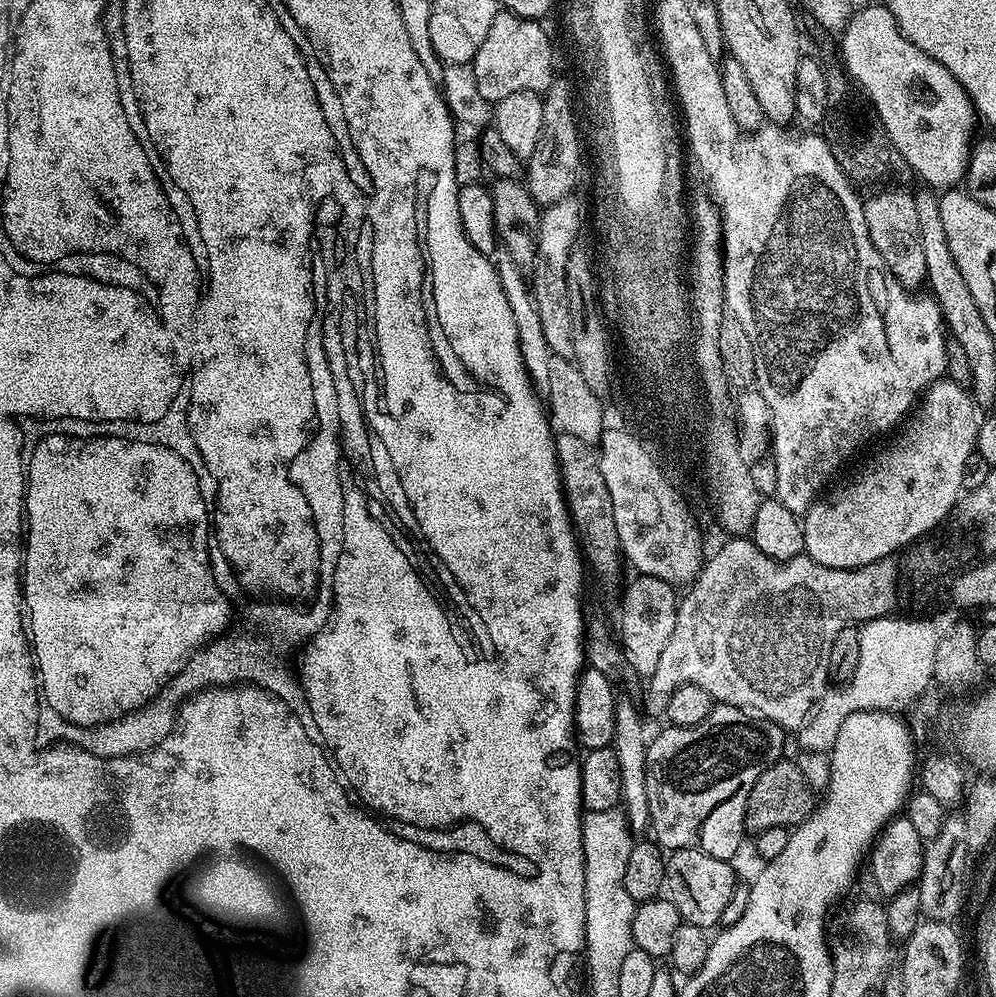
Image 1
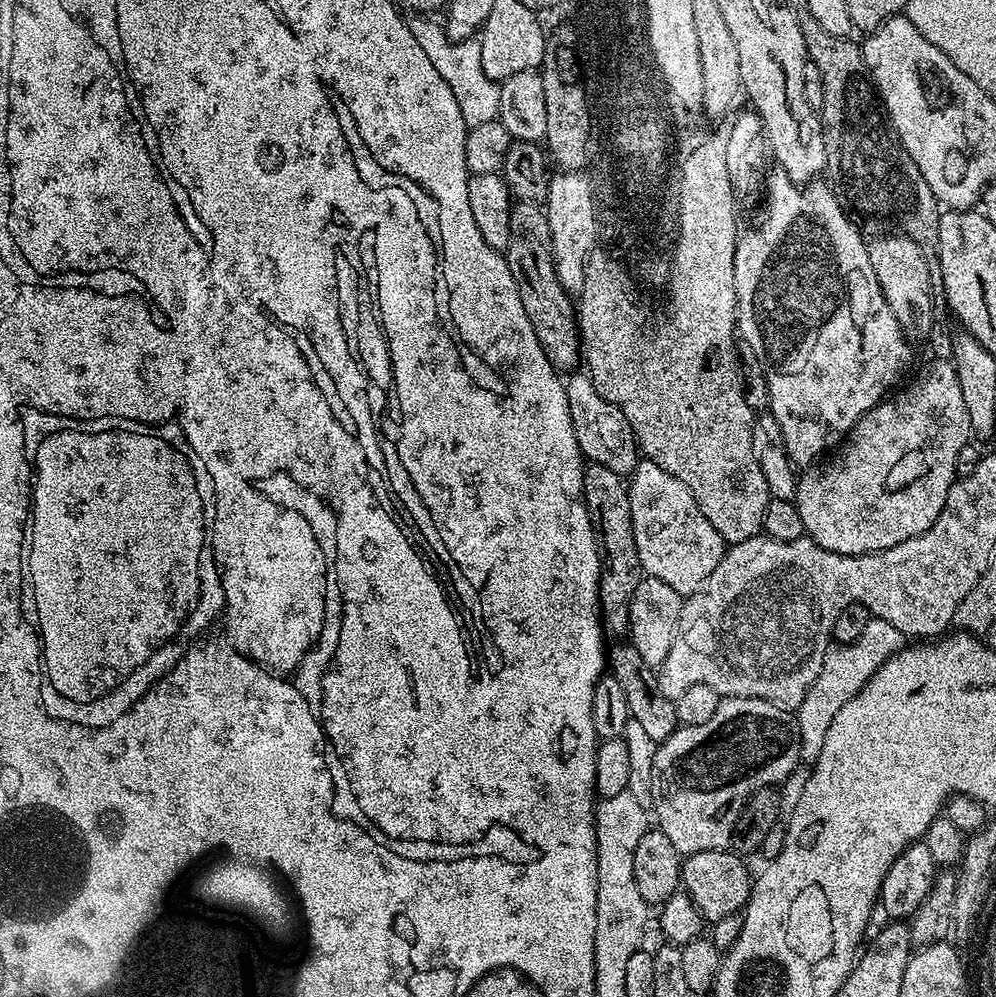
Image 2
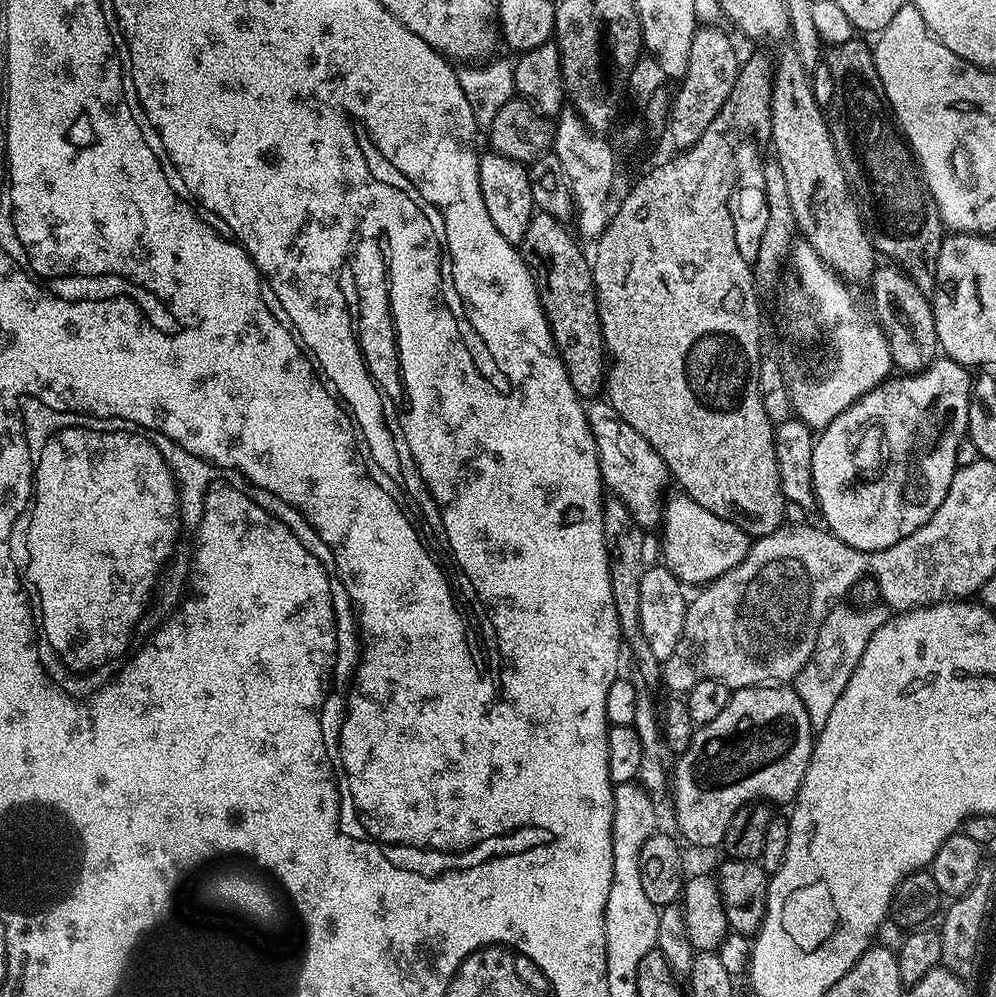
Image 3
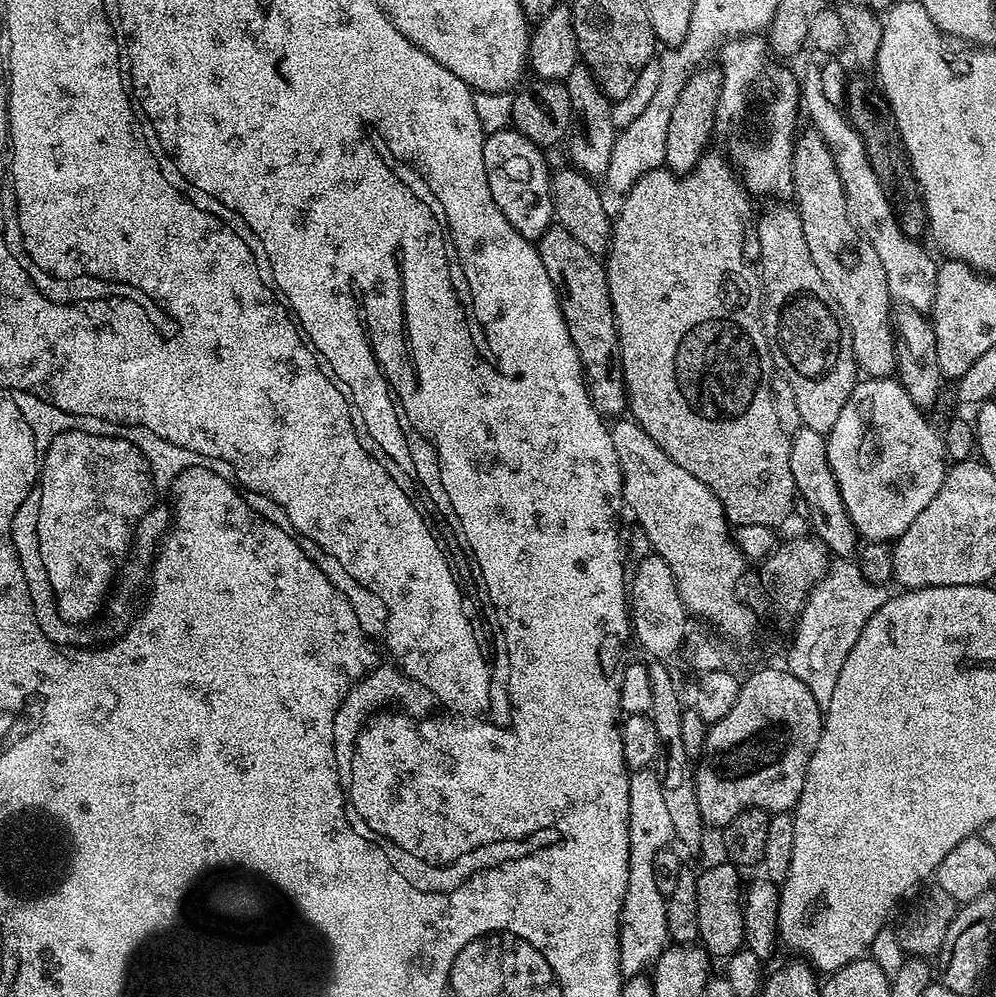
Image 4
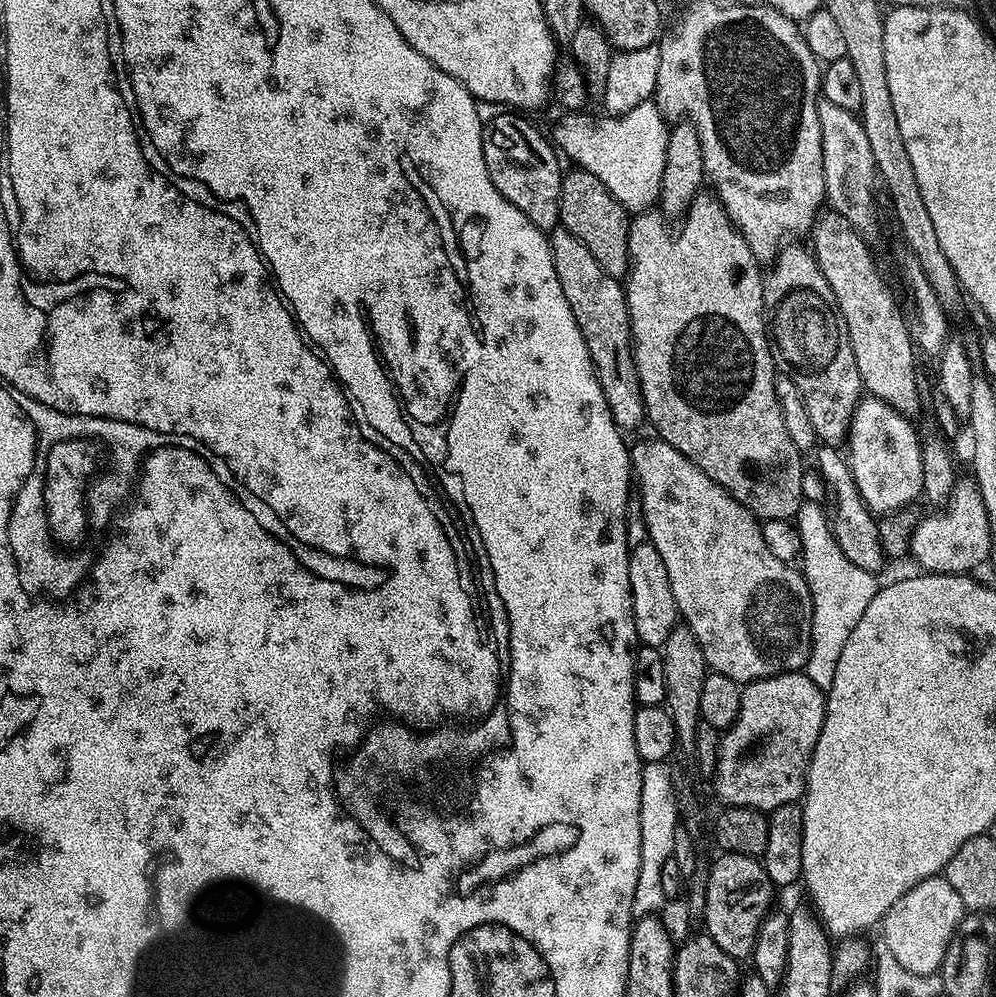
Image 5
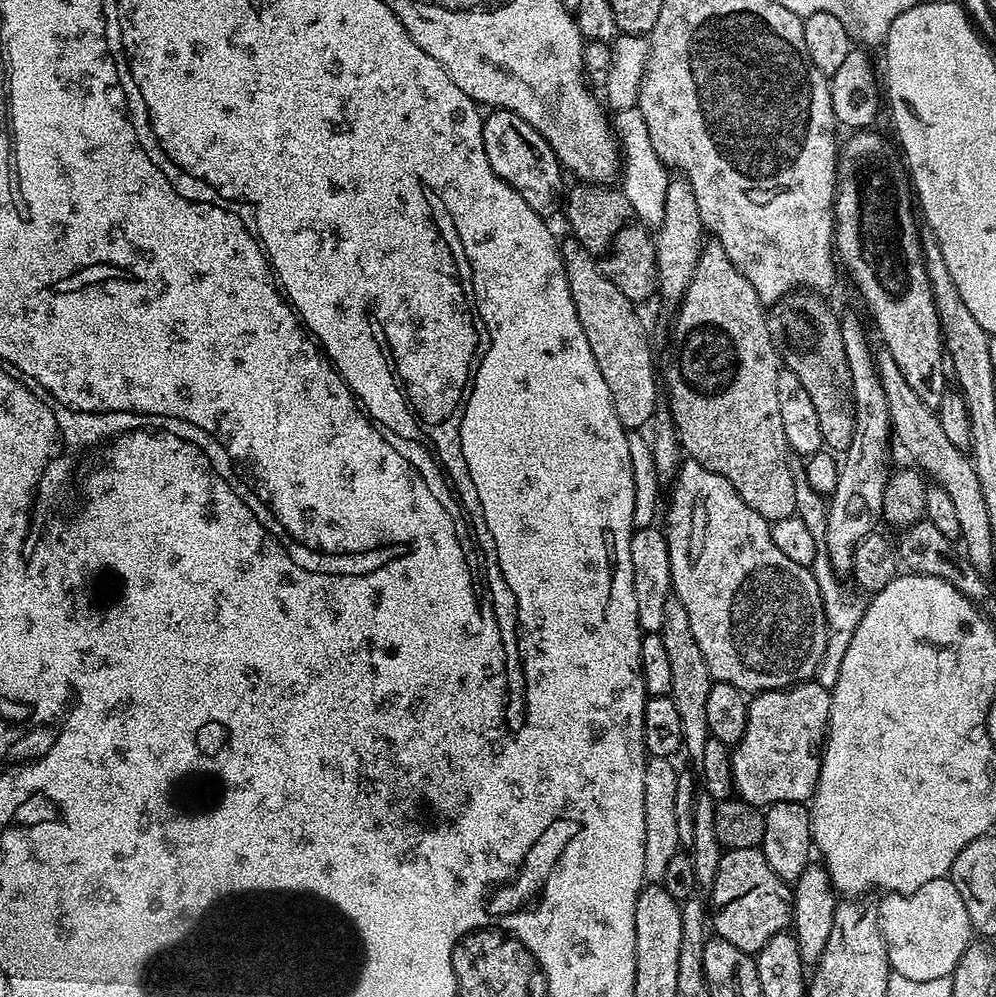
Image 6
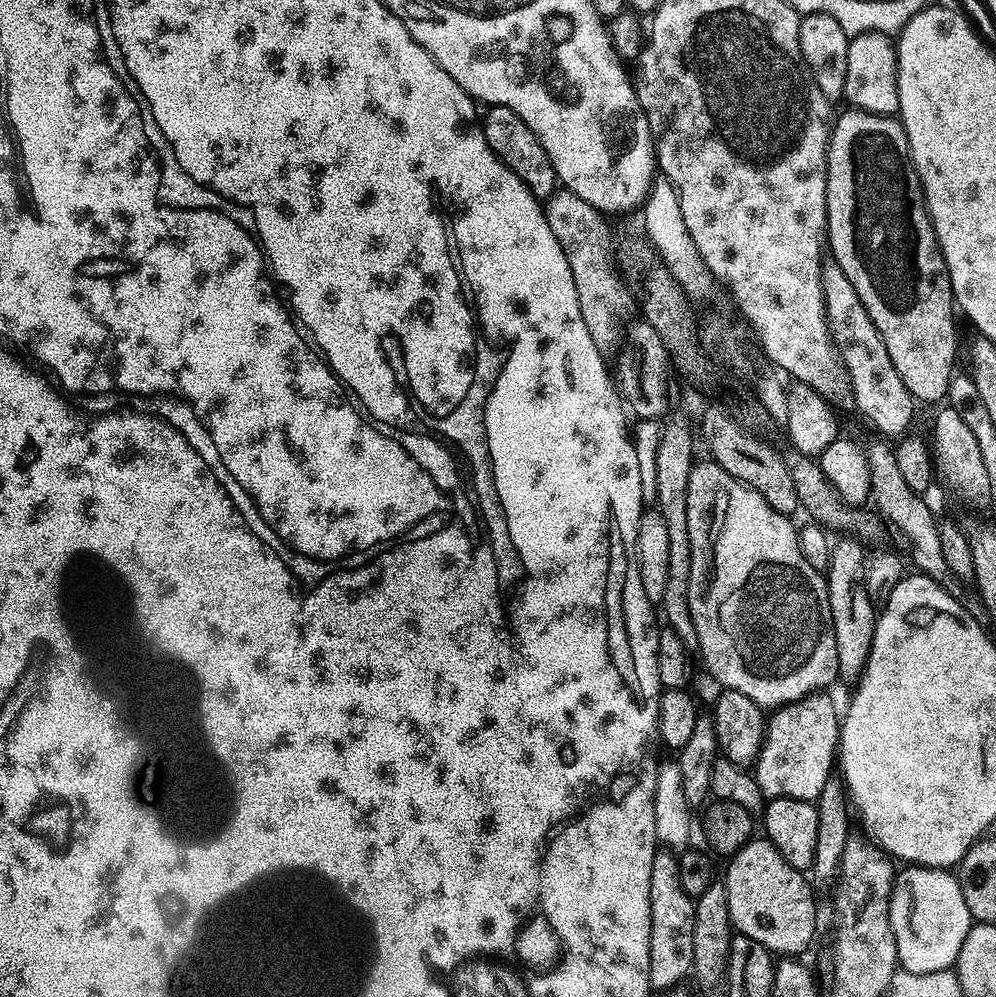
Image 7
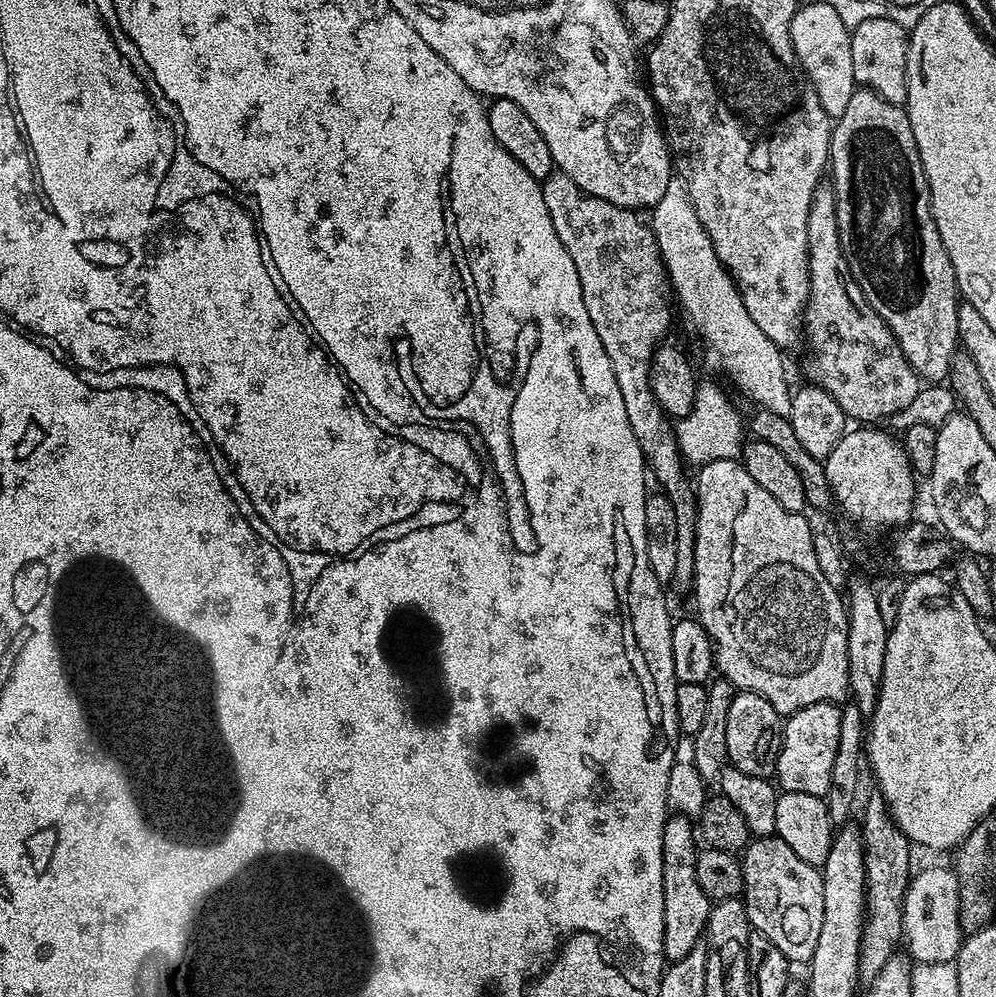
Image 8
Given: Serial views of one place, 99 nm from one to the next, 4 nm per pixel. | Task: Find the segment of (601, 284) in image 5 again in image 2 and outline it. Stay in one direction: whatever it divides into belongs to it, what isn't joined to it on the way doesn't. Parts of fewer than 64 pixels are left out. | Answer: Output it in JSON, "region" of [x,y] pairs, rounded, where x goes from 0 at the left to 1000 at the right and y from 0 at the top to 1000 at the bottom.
{"region":[[[515,204],[508,260],[512,275],[516,275],[516,283],[522,292],[524,307],[528,307],[528,319],[532,319],[532,327],[536,327],[536,335],[548,359],[563,375],[581,370],[584,365],[584,352],[582,327],[578,322],[579,306],[575,298],[574,301],[570,298],[573,297],[571,290],[567,289],[558,277],[550,214],[541,204]]]}

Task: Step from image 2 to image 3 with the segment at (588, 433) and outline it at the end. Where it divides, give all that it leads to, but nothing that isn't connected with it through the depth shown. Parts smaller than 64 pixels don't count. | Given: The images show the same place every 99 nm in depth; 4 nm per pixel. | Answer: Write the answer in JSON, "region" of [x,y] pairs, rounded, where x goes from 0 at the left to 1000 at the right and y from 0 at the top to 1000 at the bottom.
{"region":[[[595,400],[589,406],[588,412],[590,426],[600,451],[607,490],[613,491],[613,494],[629,507],[644,530],[658,531],[664,525],[665,503],[669,497],[667,488],[673,485],[670,467],[655,450],[653,443],[649,443],[649,439],[645,439],[645,435],[641,435],[641,431],[637,431],[633,423],[624,420],[609,400]]]}

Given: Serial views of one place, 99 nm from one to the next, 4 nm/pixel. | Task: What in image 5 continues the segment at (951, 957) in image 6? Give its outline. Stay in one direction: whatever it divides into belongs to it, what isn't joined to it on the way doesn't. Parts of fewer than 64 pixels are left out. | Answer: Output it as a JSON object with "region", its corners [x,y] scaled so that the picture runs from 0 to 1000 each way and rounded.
{"region":[[[941,877],[934,882],[928,882],[908,897],[901,906],[896,907],[891,914],[884,929],[884,934],[886,933],[888,939],[887,950],[897,957],[904,969],[914,973],[915,976],[923,979],[939,978],[947,970],[949,955],[954,944],[956,944],[958,935],[963,932],[969,917],[970,912],[962,895],[954,889],[947,878]]]}

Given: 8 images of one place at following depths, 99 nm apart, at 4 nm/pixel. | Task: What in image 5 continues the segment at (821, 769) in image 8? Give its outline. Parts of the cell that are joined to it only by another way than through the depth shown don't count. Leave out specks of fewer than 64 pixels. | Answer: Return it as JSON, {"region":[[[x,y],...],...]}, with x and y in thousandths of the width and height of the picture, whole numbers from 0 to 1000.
{"region":[[[806,673],[754,682],[752,686],[746,687],[741,720],[723,739],[719,777],[713,782],[724,807],[760,810],[762,814],[770,816],[786,806],[800,805],[806,799],[811,766],[815,763],[815,753],[827,727],[828,701],[828,695],[817,688],[817,684],[813,684]]]}

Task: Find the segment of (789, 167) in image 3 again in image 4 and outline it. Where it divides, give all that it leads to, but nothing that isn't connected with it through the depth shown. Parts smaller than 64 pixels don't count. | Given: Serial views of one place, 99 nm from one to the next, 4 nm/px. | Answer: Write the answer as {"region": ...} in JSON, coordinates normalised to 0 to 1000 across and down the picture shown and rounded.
{"region":[[[817,127],[809,128],[800,135],[795,151],[795,183],[798,200],[803,200],[801,212],[809,247],[813,247],[813,259],[817,259],[825,283],[829,283],[839,301],[855,340],[862,372],[872,378],[895,378],[900,373],[900,334],[896,331],[898,302],[891,289],[886,262],[878,247],[854,226],[845,180],[829,142]]]}

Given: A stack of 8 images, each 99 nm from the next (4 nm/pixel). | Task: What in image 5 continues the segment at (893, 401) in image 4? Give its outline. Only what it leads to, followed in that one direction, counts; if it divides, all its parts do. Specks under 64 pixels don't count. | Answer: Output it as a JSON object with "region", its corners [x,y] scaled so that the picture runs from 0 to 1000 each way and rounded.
{"region":[[[866,398],[855,416],[849,460],[863,501],[879,517],[903,513],[927,492],[924,437],[915,425],[911,418],[880,398]]]}

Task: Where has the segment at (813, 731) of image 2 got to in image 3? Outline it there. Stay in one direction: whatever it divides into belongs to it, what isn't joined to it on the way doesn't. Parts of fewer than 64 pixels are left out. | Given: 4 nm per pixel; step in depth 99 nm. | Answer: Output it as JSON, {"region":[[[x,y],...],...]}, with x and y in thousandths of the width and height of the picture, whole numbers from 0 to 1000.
{"region":[[[887,605],[878,606],[874,610],[847,609],[836,610],[825,623],[817,656],[797,683],[801,700],[805,700],[805,708],[809,708],[809,716],[817,732],[829,728],[833,720],[833,712],[837,712],[837,704],[845,700],[845,692],[849,692],[849,686],[853,684],[873,640],[891,624],[894,617],[893,611]]]}

